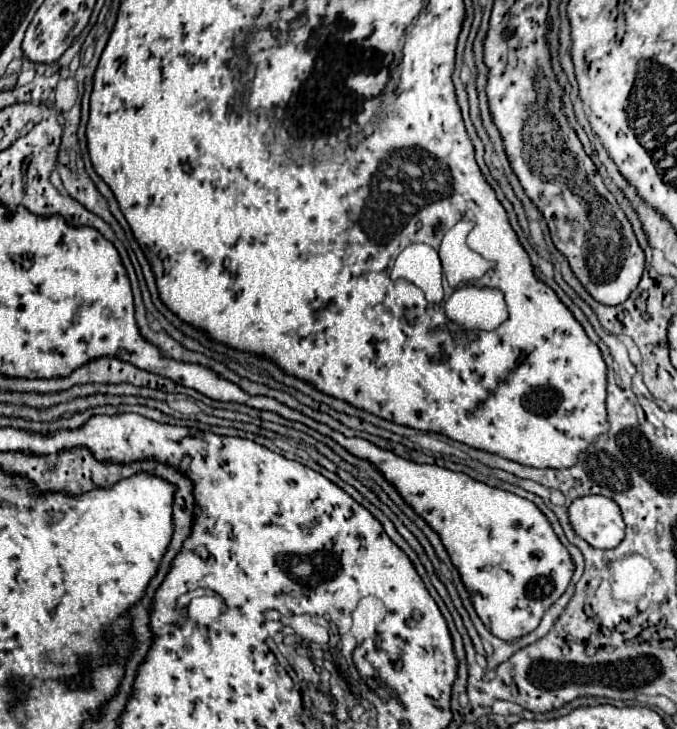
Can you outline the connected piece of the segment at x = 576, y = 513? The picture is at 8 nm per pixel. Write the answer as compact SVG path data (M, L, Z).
M603 495L579 497L569 507L575 533L597 549L613 549L625 537L625 521L617 503Z

